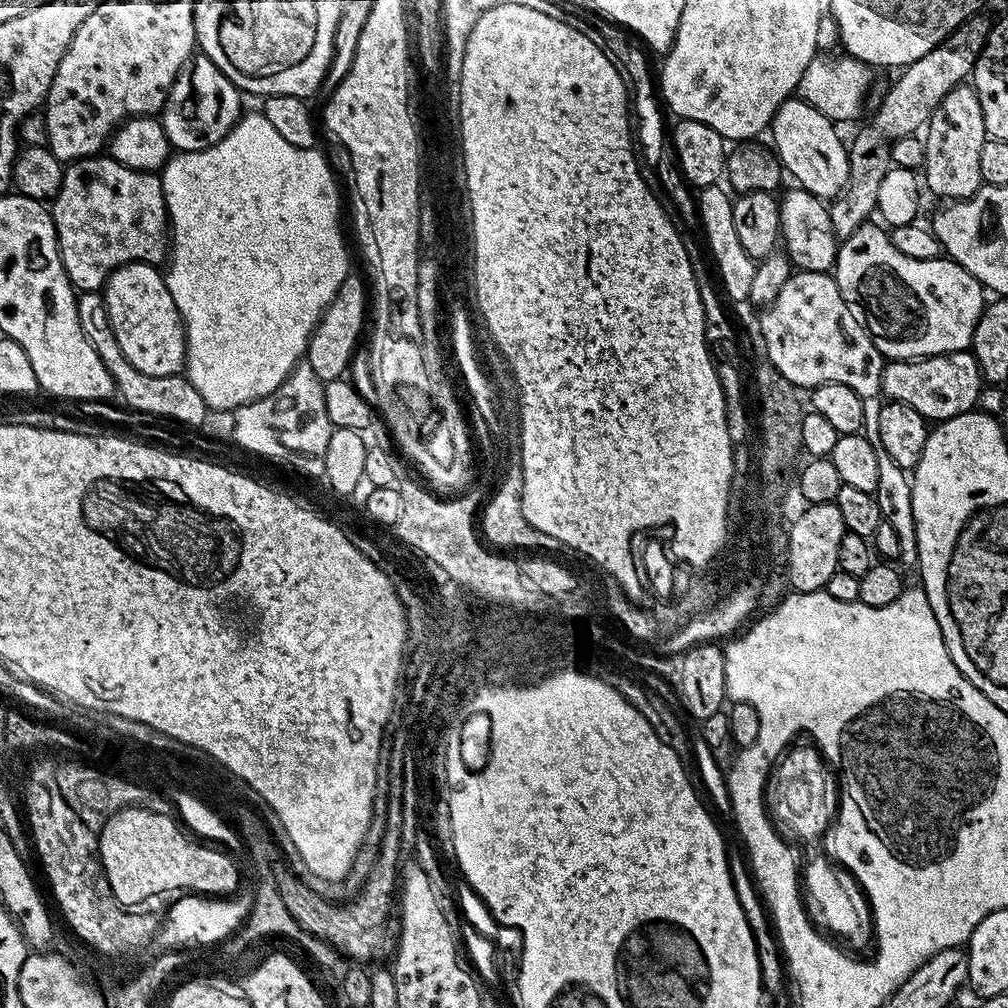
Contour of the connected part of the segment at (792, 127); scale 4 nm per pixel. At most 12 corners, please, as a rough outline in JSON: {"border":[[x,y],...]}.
{"border":[[789,98],[770,133],[783,171],[821,198],[848,187],[849,149],[814,105]]}

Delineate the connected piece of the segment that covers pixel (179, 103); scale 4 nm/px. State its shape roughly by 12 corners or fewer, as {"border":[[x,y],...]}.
{"border":[[197,55],[162,113],[173,149],[222,142],[241,118],[240,89]]}

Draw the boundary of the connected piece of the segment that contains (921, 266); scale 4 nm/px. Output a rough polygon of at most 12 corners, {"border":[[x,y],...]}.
{"border":[[865,223],[835,282],[880,355],[971,345],[985,289]]}

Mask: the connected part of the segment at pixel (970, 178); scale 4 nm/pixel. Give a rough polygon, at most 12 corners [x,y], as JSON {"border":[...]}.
{"border":[[952,88],[925,134],[925,187],[983,185],[988,138],[975,89]]}

